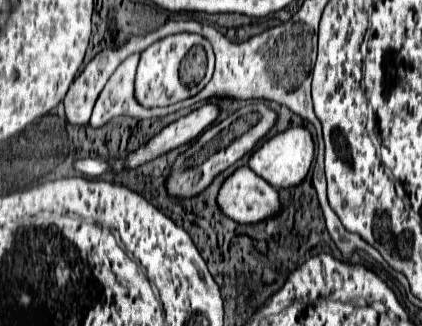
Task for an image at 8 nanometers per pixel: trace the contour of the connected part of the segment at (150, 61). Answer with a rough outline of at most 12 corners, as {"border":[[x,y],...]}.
{"border":[[174,34],[148,46],[134,96],[144,108],[172,106],[202,90],[180,82],[192,50],[212,52],[198,34]]}

